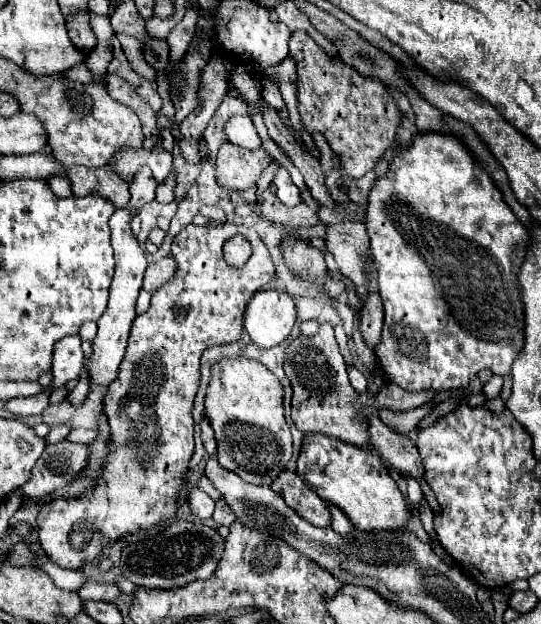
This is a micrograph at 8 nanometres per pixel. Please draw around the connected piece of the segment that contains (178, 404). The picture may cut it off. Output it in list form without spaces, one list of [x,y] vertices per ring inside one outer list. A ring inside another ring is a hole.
[[[187,225],[173,239],[171,253],[177,261],[175,277],[153,293],[151,307],[133,321],[119,375],[109,383],[107,393],[103,395],[103,411],[109,421],[109,441],[99,477],[93,481],[91,489],[77,497],[53,497],[37,515],[39,543],[47,557],[63,569],[79,569],[101,555],[103,547],[153,525],[177,519],[179,491],[187,485],[189,461],[195,453],[193,399],[199,391],[199,359],[209,347],[229,345],[241,339],[245,303],[249,303],[259,287],[267,287],[275,279],[275,265],[267,247],[253,229],[243,225]],[[237,233],[253,241],[253,253],[241,269],[227,265],[223,259],[223,243]]]

